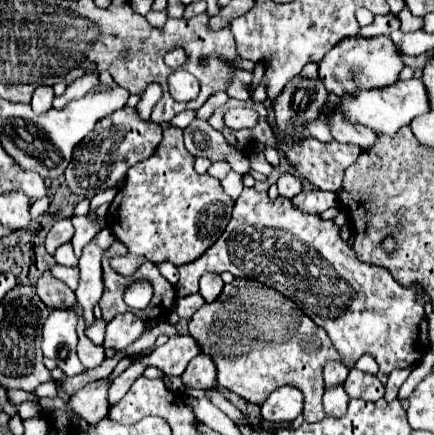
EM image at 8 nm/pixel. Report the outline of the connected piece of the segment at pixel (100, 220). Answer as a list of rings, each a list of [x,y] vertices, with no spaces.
[[[74,215],[72,217],[72,223],[76,227],[76,235],[72,239],[72,245],[74,245],[74,253],[80,257],[82,253],[82,247],[98,233],[106,227],[106,219],[104,217],[90,217],[90,215],[84,215],[84,217],[78,217]]]

